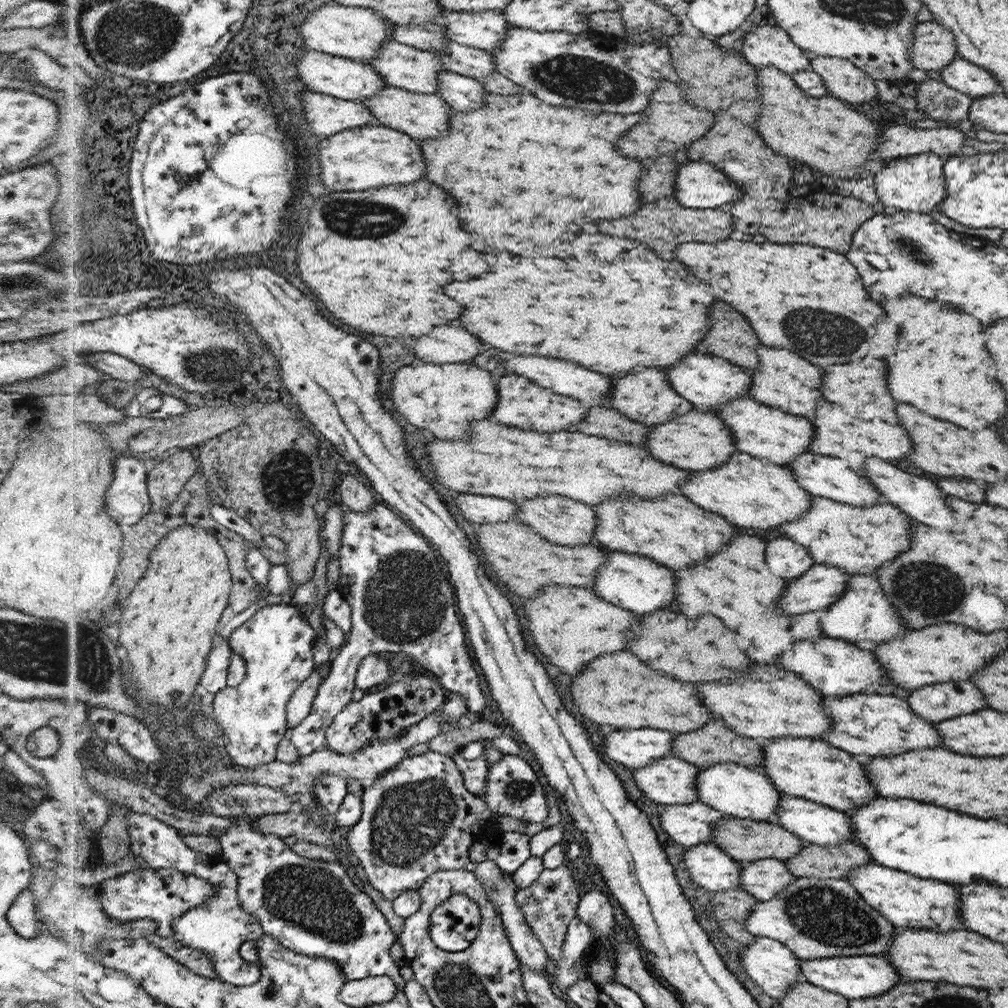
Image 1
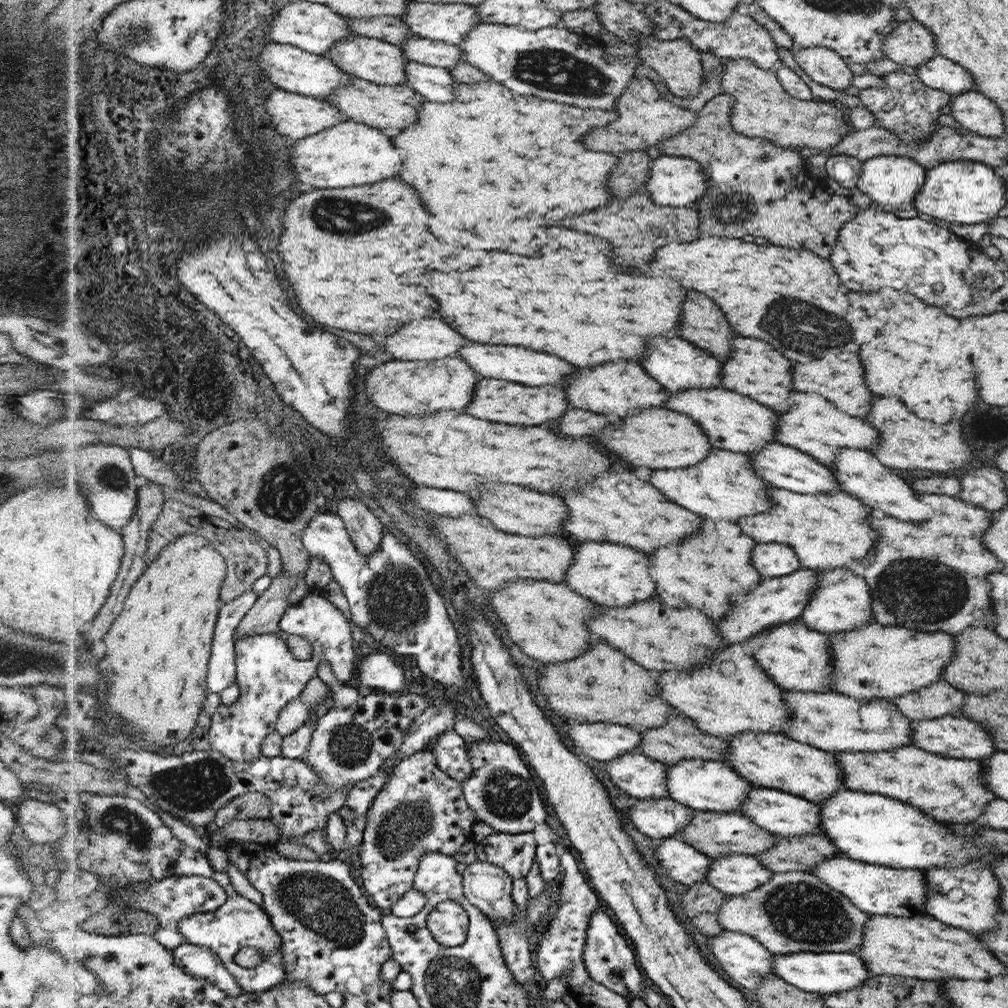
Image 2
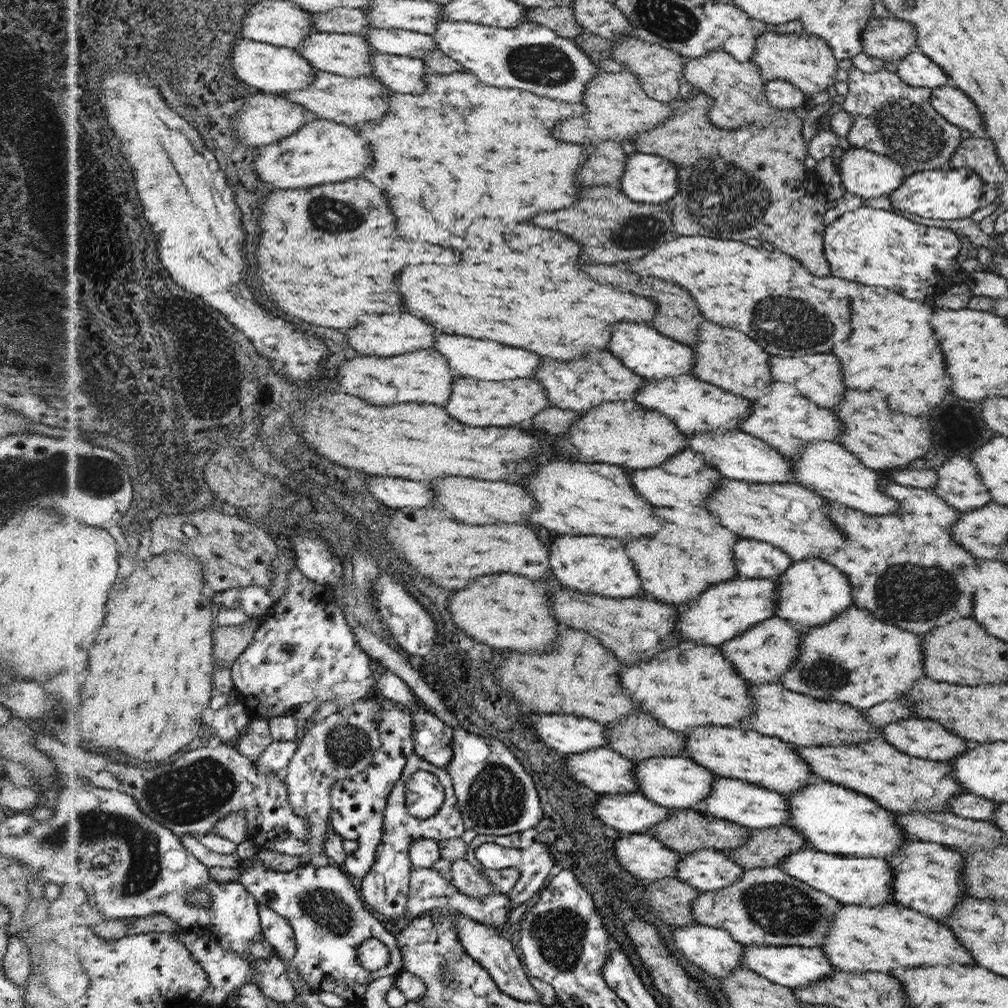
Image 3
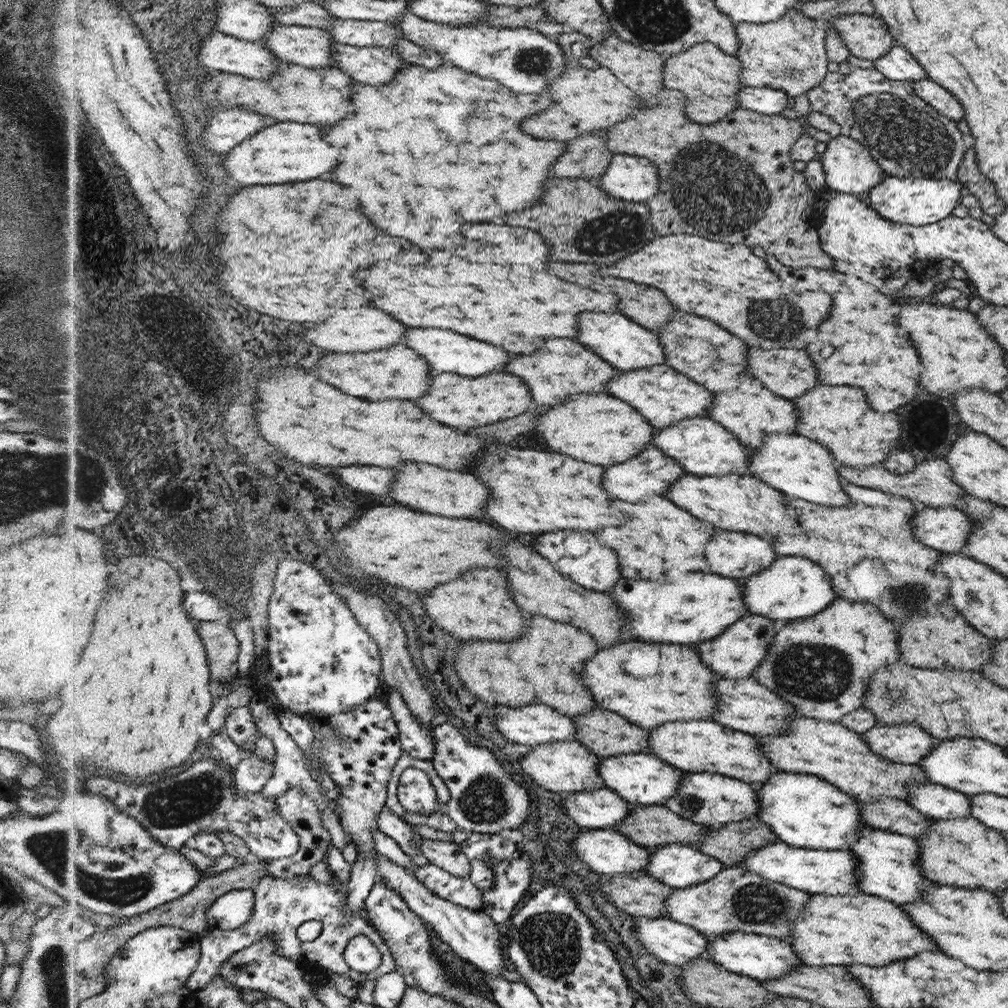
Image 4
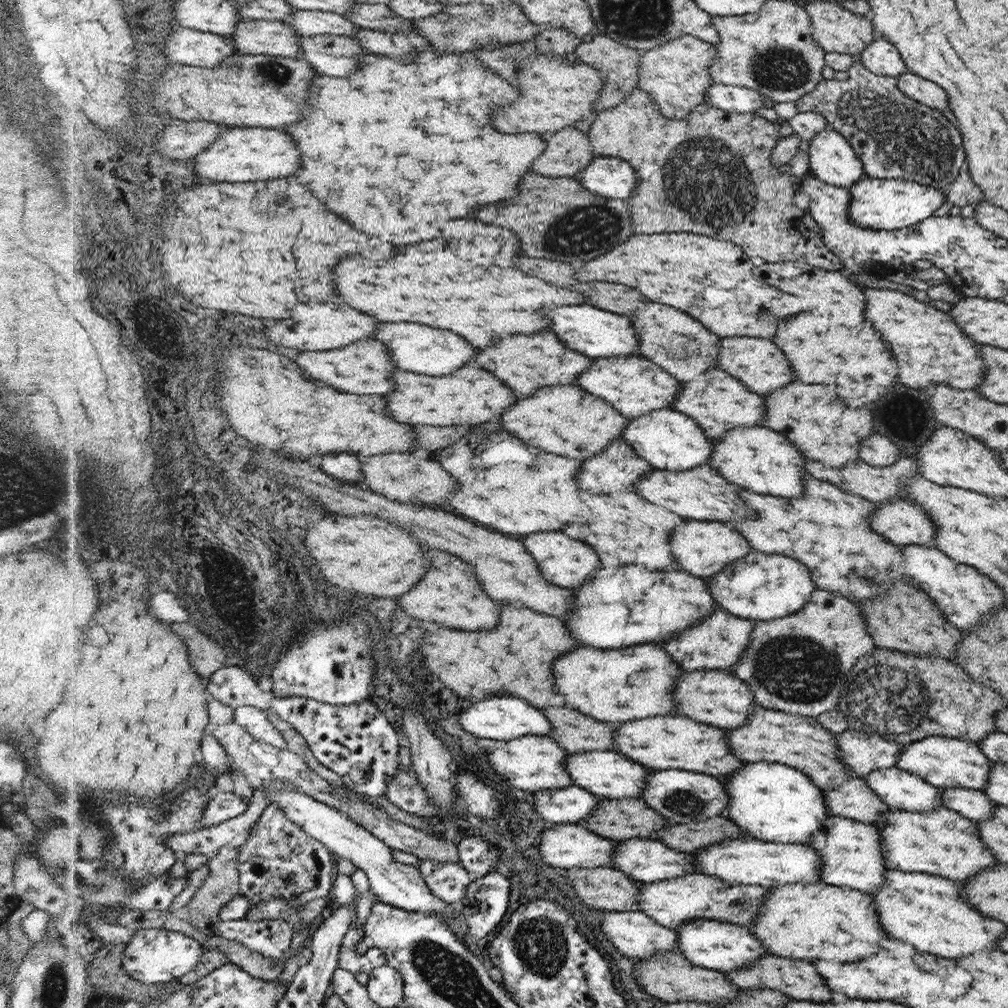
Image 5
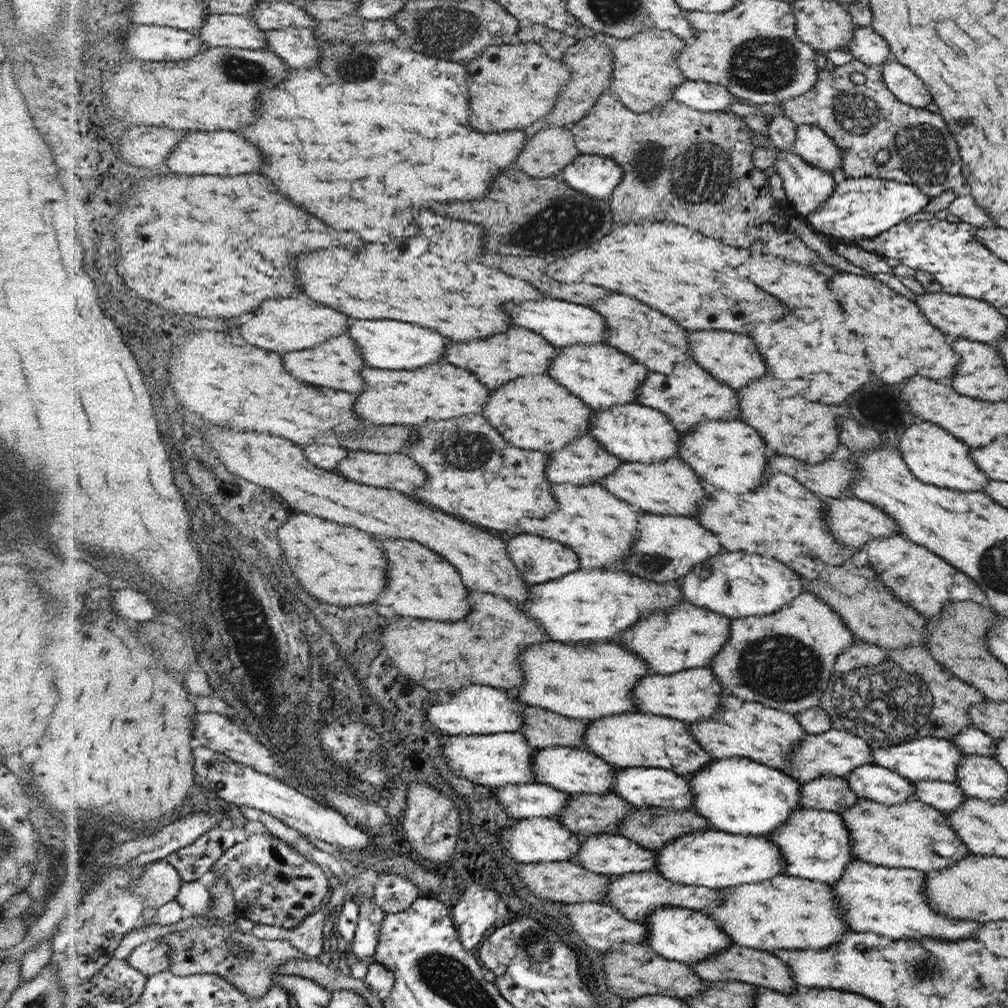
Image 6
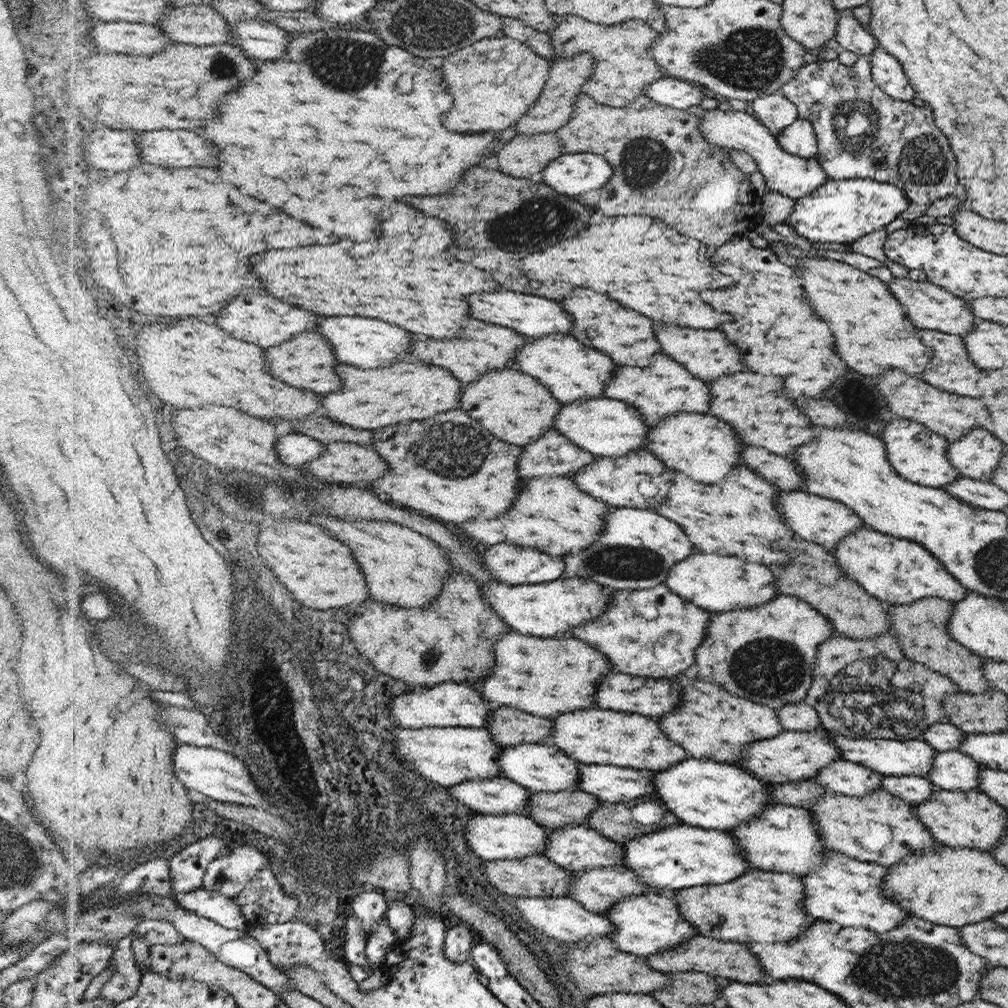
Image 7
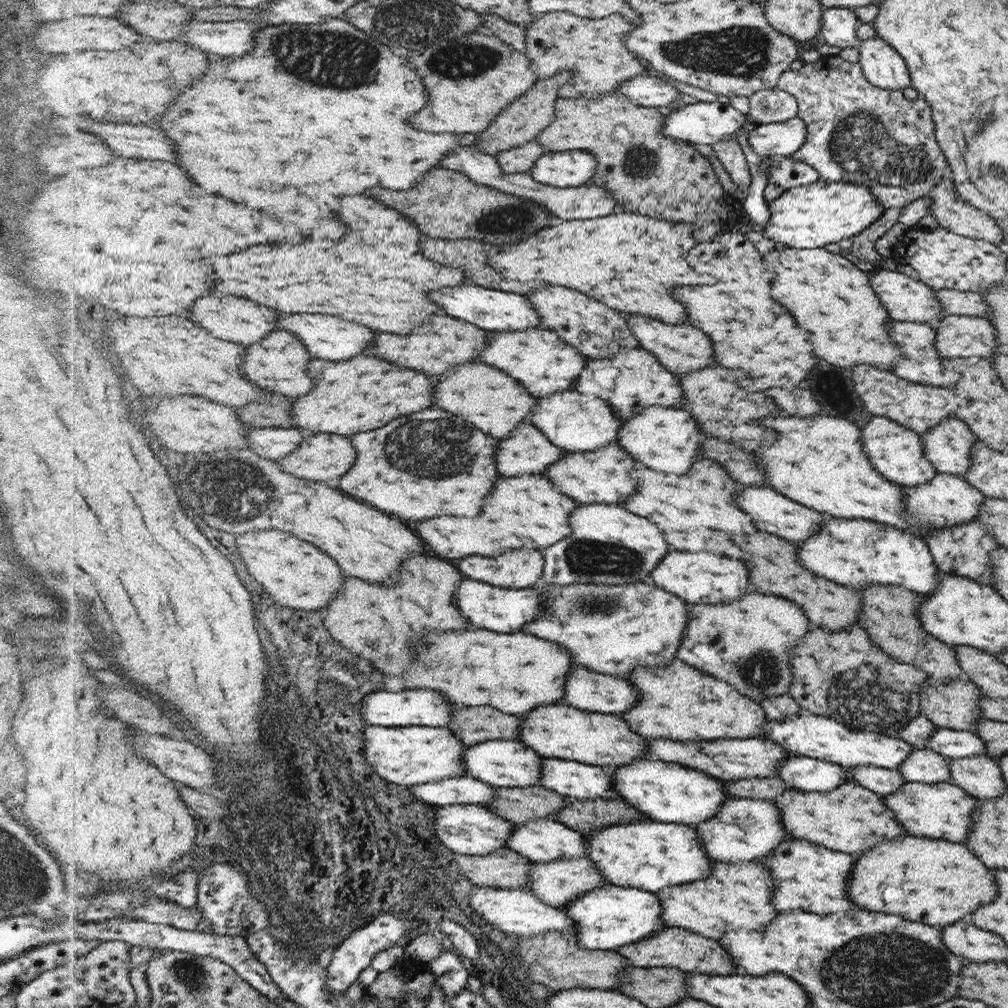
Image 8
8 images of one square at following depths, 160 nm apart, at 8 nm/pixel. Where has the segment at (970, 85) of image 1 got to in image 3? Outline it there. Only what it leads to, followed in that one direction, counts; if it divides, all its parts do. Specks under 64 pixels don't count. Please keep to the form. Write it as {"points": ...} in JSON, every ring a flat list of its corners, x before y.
{"points":[[919,50,906,55,897,65,896,74,899,78,914,87,923,87,930,90,946,87,950,84,948,74,938,64,932,62,927,55]]}

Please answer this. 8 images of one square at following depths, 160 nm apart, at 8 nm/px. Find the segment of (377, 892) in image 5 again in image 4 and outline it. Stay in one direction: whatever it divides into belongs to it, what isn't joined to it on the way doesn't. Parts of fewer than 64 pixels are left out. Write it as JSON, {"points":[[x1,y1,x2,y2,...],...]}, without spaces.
{"points":[[377,854,375,859,377,860,377,879,384,879,392,890,400,893,411,910,416,911,420,918,427,919,436,934,440,936,440,940,446,942,460,958,487,974,498,976,500,972,506,972,506,960,502,955,500,943,501,932,498,930,501,926,497,925,488,914,482,913,480,910,470,910,440,898,430,892,430,889,419,880,416,880,416,877,409,870,398,866,389,858,383,858]]}

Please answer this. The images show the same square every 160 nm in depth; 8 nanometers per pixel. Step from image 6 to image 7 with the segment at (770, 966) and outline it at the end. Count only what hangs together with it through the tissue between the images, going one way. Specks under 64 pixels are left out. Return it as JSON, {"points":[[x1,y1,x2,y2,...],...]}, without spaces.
{"points":[[696,934,694,938,660,954,647,957,647,963,658,972,699,972,715,977,721,977,725,981,738,981,743,983,763,984,766,978,765,970,759,959,751,953,751,950,739,942,721,941]]}

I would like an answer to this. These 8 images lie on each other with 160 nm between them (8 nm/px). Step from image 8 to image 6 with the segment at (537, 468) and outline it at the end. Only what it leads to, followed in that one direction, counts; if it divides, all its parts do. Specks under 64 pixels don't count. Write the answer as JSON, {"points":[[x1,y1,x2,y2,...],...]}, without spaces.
{"points":[[590,433,549,455,552,460,548,464,548,480,554,484,570,482,574,486,598,484,624,461,606,450]]}

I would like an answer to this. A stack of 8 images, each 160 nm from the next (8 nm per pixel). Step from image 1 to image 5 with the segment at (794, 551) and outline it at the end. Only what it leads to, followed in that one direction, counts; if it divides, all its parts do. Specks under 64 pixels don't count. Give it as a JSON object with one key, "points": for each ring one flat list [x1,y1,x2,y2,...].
{"points":[[688,520,684,526,678,526,672,534,674,534,672,550,676,554,676,562,672,565,673,569,684,571,692,576,700,576,700,578,712,577,712,575,720,573,730,563,745,558,752,552,750,544,746,542,747,539,742,534,738,534,736,530,732,530,720,522]]}

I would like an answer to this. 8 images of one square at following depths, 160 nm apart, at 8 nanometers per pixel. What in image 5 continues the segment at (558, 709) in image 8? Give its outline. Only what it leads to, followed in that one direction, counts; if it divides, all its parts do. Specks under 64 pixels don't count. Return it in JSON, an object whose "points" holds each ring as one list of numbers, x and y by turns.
{"points":[[666,715,623,722,617,725,615,749,652,771,687,770,719,778,733,776,746,762,738,758,727,741,727,732,720,727,696,722,688,717]]}

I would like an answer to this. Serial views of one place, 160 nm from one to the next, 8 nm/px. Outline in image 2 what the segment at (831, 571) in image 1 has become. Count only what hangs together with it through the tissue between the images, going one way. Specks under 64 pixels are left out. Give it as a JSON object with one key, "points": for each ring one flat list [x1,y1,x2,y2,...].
{"points":[[801,568,796,573,777,578,764,579,754,592,750,592,748,596,740,596,732,608,732,614,728,618,724,618,718,624,718,630,722,632,722,636,730,642,742,642,746,636,752,636,772,624,780,624,780,622,791,622,802,617,804,610,807,609,808,602,811,601,813,592,817,589,819,583,818,572]]}

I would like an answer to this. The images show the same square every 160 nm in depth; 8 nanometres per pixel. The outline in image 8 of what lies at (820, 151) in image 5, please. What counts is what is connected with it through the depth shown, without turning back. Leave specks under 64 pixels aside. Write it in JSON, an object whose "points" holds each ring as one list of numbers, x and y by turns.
{"points":[[798,117,782,123,757,124,755,129,748,132,747,139,762,158,789,156,807,140,807,124]]}

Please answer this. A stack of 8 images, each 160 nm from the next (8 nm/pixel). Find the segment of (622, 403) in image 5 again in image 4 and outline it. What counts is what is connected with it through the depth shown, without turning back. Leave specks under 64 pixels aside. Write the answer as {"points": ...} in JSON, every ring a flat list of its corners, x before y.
{"points":[[666,363,638,370,620,371,619,376,608,382,607,393,631,403,655,428,664,428,687,418,704,417,715,399,710,388,694,382]]}

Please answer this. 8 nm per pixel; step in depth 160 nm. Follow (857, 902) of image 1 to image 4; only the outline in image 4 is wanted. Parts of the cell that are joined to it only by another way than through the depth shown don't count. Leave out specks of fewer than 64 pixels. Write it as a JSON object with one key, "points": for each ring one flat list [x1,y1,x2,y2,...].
{"points":[[740,866,726,867,710,881,696,886,676,888,668,897,663,899,664,910,670,920,679,922,698,930,707,936,744,932,746,934,762,934,776,937,783,941,790,941,794,923,803,914,811,894,798,890,796,887,786,886,784,883,774,882,772,879,762,878,759,874,750,872]]}

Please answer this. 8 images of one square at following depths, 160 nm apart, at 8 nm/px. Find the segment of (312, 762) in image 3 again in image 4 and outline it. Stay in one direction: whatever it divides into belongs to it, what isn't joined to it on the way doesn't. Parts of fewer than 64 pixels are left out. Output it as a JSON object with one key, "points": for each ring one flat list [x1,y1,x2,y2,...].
{"points":[[291,788,289,791,282,793,277,801,282,816,285,816,288,822,292,824,292,828,301,836,302,842,299,853,294,856,281,860,267,859,269,862,269,874,267,876,300,882,303,879,298,878,310,876,309,874,312,872,312,868,316,866,316,862,326,861,327,854,332,846,331,834,321,824,321,810,316,806,316,802,301,788]]}

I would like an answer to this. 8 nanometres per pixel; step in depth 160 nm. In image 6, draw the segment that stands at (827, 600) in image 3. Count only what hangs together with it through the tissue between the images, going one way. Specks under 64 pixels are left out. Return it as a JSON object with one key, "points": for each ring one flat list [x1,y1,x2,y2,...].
{"points":[[744,551,722,552,711,557,678,582,684,601,729,619,769,616,791,605,804,591,803,578,791,567,778,559]]}

